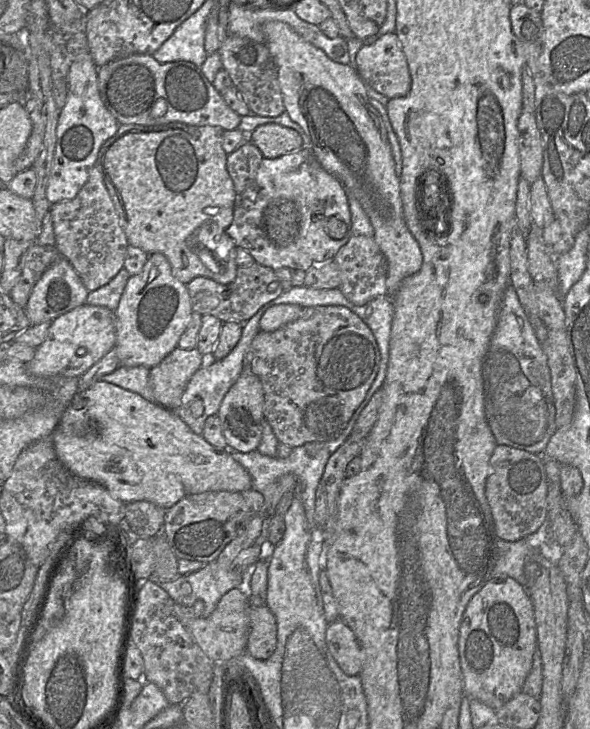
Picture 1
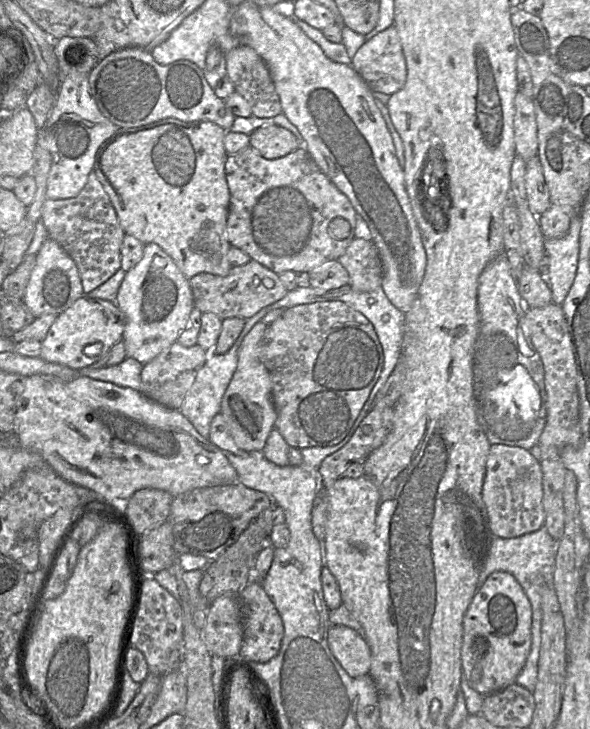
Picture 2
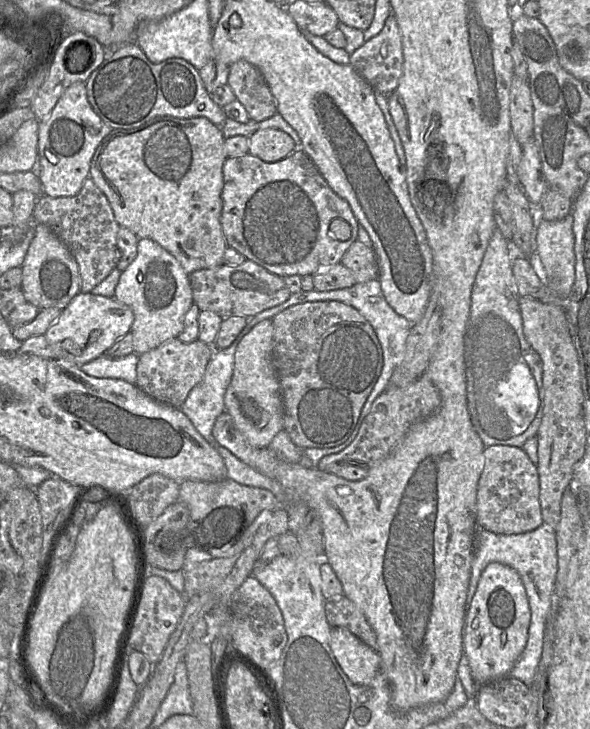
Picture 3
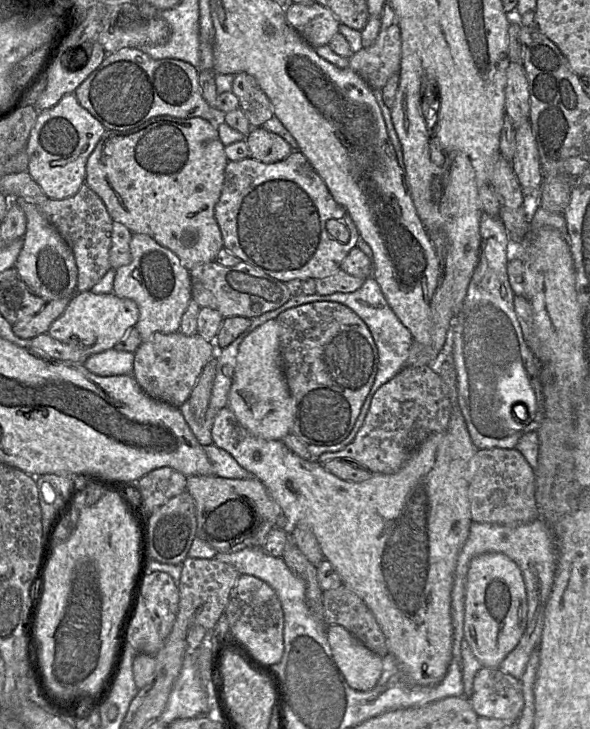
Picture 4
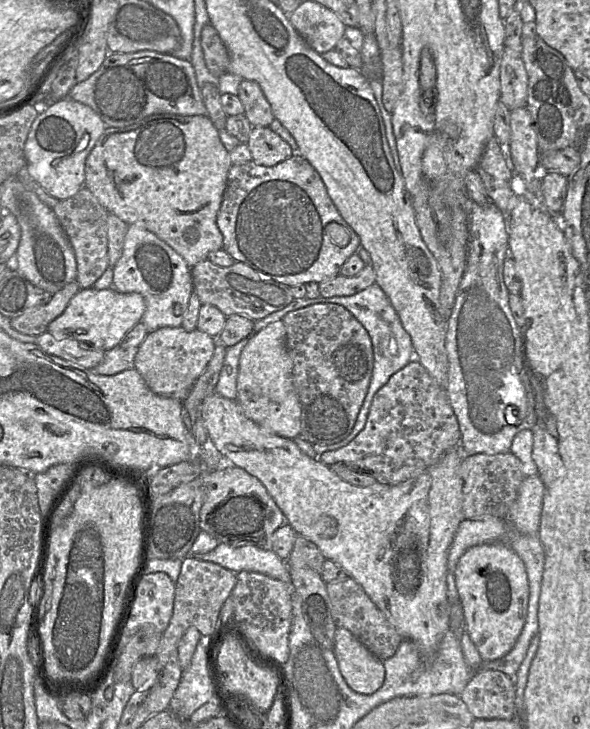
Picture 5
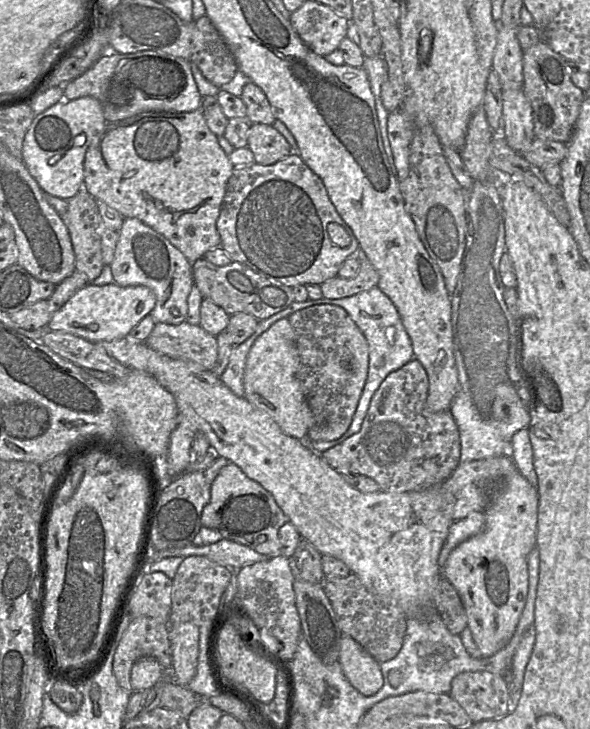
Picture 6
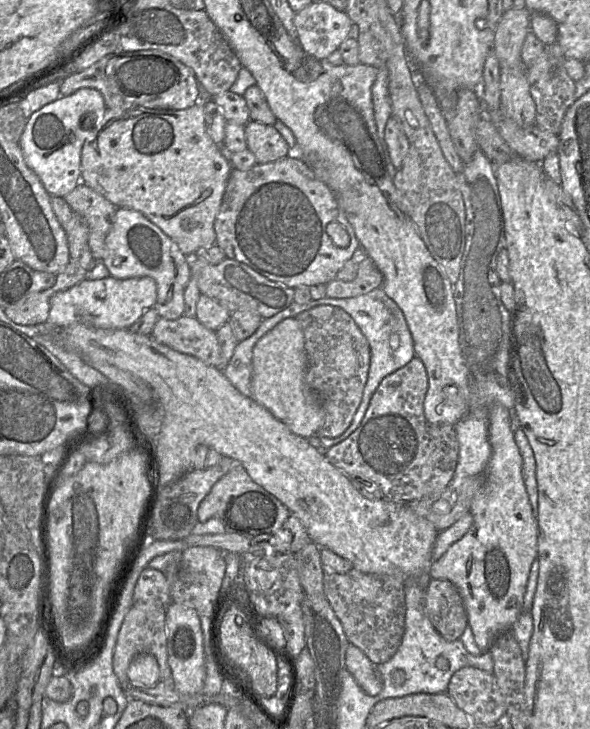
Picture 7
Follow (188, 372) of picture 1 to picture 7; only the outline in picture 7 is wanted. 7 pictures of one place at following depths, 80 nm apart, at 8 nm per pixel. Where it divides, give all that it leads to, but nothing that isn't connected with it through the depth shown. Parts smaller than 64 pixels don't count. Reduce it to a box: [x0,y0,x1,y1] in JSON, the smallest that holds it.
[152,316,221,367]

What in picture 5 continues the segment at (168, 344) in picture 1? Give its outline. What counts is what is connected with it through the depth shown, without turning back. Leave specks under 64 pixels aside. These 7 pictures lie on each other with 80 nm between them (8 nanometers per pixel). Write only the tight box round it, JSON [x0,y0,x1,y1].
[112,225,193,333]

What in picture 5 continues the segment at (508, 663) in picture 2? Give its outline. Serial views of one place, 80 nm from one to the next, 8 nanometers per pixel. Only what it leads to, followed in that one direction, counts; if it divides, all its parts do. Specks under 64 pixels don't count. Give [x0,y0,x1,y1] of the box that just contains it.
[455,542,529,661]

